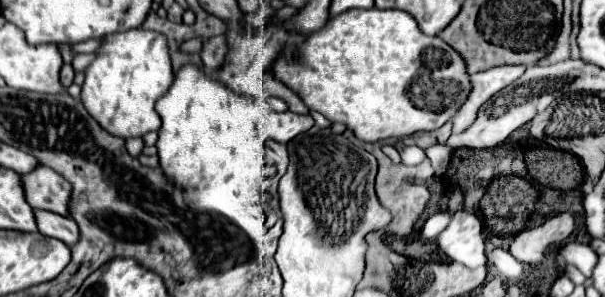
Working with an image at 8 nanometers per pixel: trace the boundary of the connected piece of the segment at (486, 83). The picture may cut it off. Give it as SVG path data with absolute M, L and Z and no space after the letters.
M498 65L488 71L480 71L480 73L472 75L470 77L470 81L472 81L470 97L464 101L464 105L460 109L478 109L496 91L514 83L524 71L526 71L524 65Z

